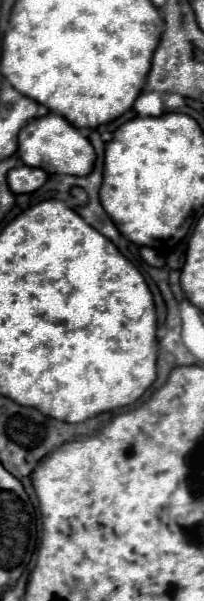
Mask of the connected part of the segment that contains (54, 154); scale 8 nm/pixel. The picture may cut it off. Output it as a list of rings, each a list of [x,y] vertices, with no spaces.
[[[46,114],[42,118],[30,120],[18,136],[18,152],[26,166],[42,168],[48,174],[86,176],[92,172],[96,160],[92,144],[68,120],[58,114]]]

